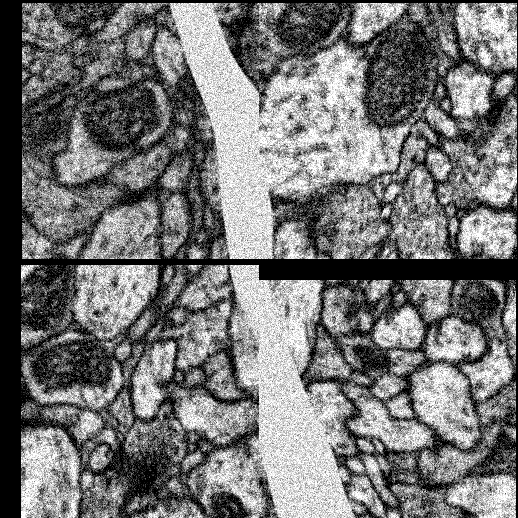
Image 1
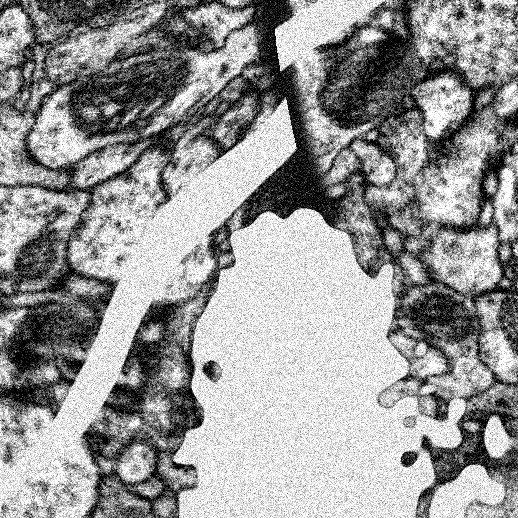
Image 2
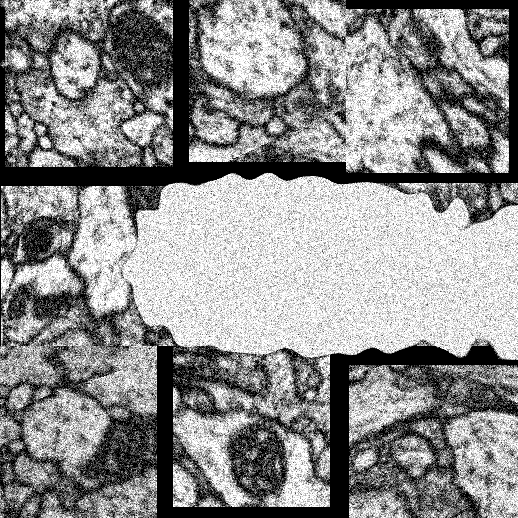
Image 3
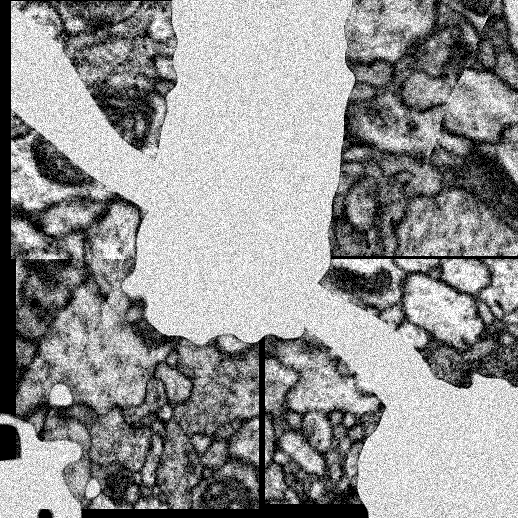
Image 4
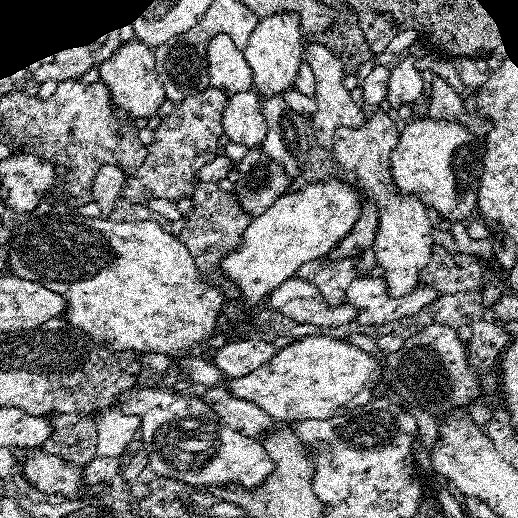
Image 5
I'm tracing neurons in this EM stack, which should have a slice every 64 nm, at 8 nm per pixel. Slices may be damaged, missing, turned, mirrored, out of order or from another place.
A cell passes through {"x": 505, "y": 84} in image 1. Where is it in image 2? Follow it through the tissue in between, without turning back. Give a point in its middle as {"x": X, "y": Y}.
{"x": 484, "y": 98}

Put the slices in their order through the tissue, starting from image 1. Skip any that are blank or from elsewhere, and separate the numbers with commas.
1, 5, 2, 4, 3

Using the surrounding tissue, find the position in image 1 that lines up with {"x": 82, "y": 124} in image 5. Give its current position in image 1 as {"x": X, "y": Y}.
{"x": 486, "y": 166}

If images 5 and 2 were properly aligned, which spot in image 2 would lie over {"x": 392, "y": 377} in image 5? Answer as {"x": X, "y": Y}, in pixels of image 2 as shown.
{"x": 74, "y": 301}

